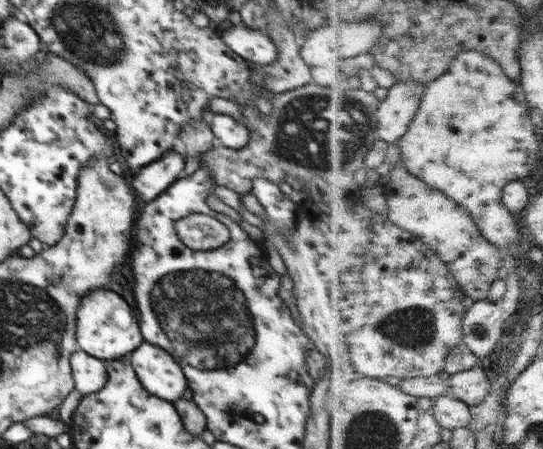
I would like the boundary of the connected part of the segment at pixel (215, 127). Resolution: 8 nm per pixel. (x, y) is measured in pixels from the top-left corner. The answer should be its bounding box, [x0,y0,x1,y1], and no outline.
[209,114,251,149]

